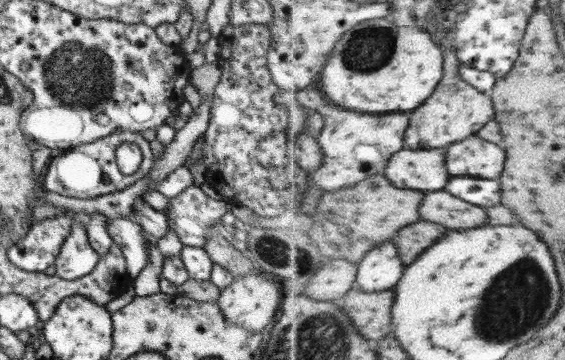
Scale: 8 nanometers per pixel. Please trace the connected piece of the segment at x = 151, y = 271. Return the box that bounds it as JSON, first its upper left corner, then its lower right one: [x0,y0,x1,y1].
[132,234,163,296]

